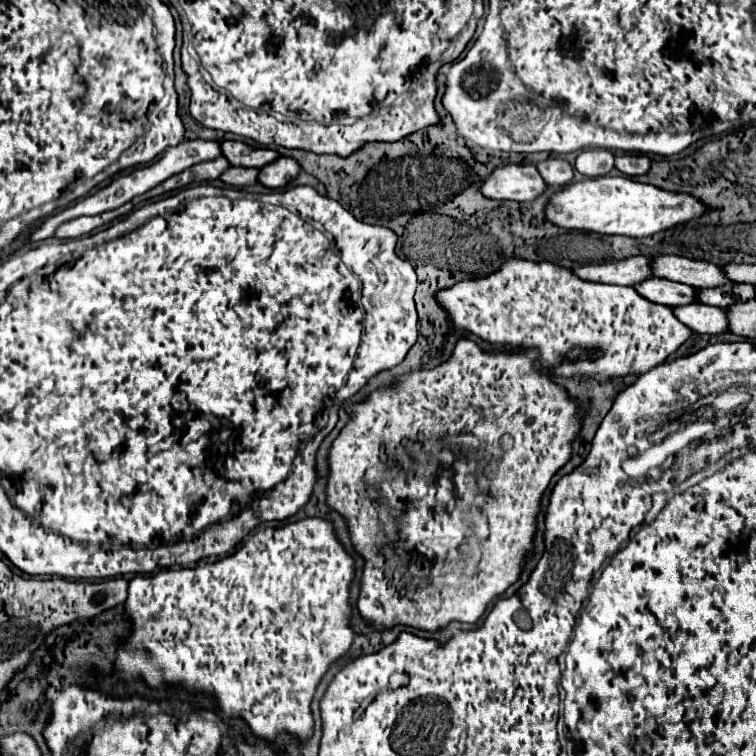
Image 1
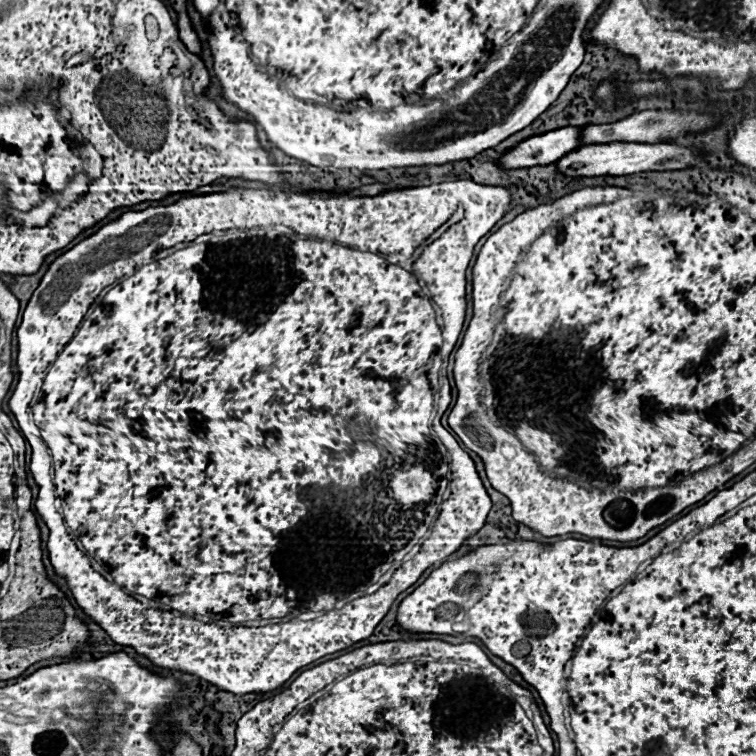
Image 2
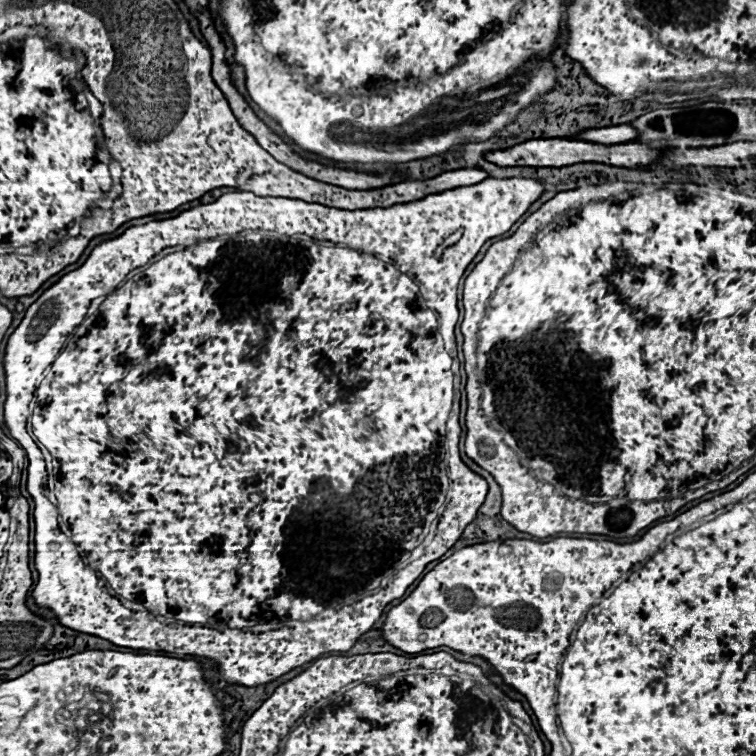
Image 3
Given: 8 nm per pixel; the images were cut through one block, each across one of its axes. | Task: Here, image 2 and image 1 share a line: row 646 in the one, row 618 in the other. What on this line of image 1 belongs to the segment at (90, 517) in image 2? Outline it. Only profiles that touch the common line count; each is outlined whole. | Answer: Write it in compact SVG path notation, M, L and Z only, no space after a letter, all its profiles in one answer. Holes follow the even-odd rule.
M304 518L292 524L286 524L282 528L266 528L256 532L238 552L232 556L224 556L218 562L198 566L194 570L164 570L152 576L138 576L130 582L128 588L128 600L126 600L126 614L132 618L134 634L128 636L128 640L118 650L118 672L122 678L132 678L134 674L140 674L150 686L162 686L164 682L176 682L188 686L192 692L214 692L218 698L218 704L228 714L242 716L252 732L256 736L274 740L278 732L286 730L292 734L298 734L298 738L306 740L312 734L312 712L310 712L310 700L316 692L316 686L322 678L322 674L328 670L328 666L338 660L352 644L354 632L348 626L350 618L350 604L348 604L348 586L354 576L354 556L342 548L342 544L334 536L334 528L328 520L322 518Z

